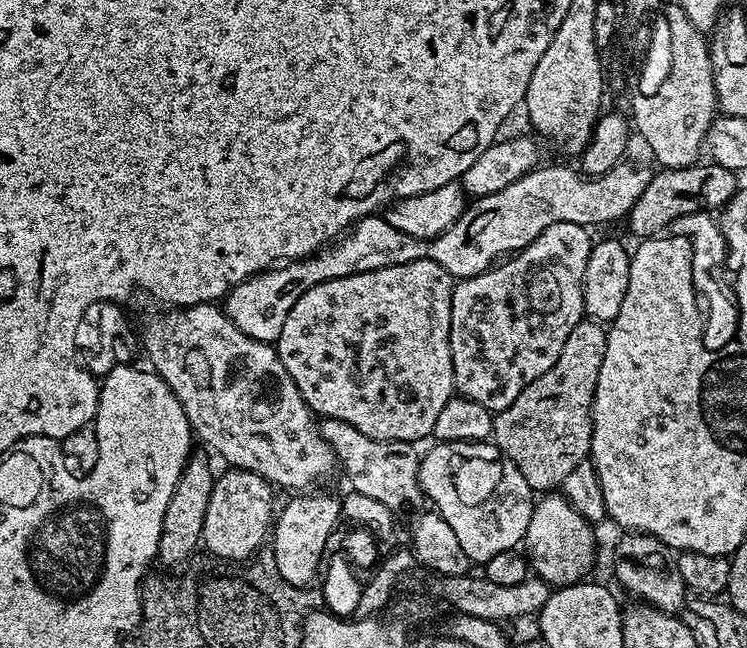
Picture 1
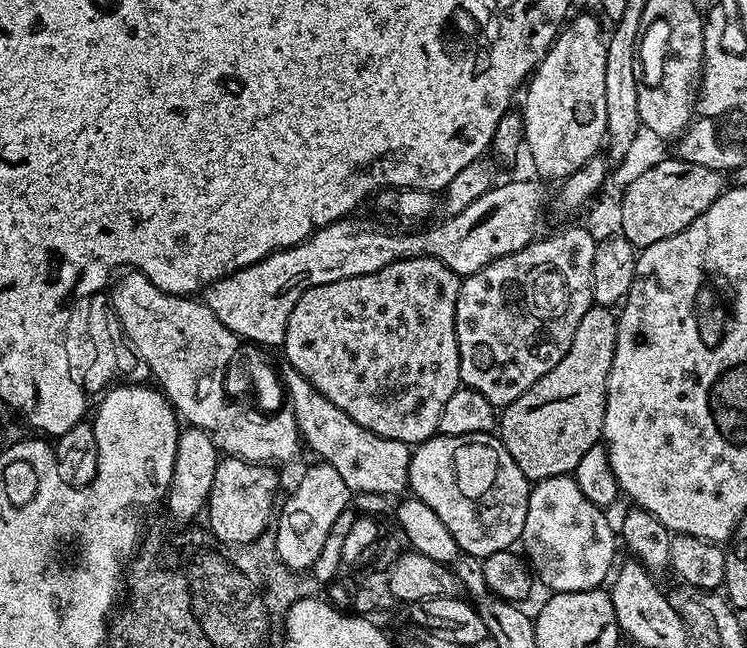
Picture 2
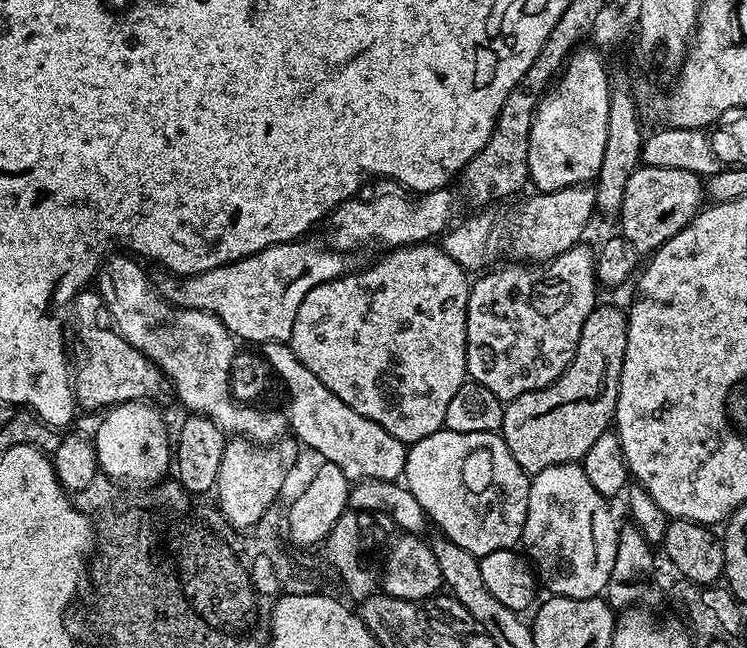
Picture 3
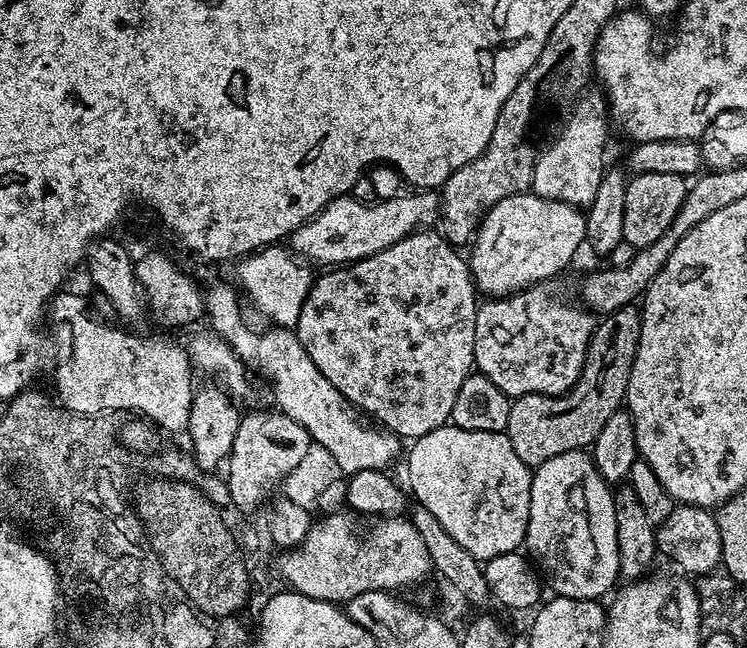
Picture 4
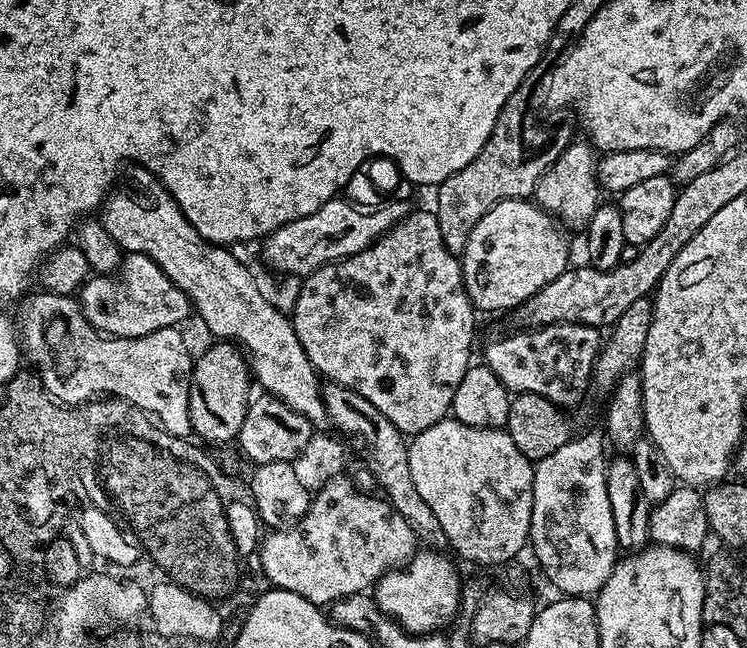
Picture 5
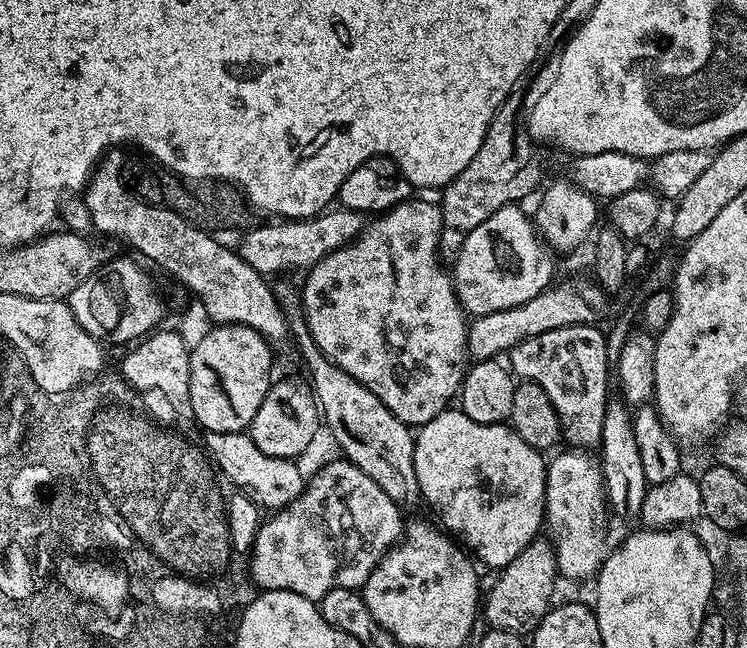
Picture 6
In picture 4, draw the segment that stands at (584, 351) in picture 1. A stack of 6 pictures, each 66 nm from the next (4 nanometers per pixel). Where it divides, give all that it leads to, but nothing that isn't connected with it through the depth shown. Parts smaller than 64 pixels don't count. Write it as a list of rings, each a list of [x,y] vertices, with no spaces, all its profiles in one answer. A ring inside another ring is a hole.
[[[635,303],[628,304],[617,312],[605,315],[596,325],[588,343],[588,352],[584,355],[584,369],[578,382],[562,396],[539,396],[527,392],[525,396],[518,396],[512,400],[510,422],[508,423],[508,437],[510,446],[514,446],[514,454],[522,458],[530,466],[537,466],[546,462],[548,458],[565,454],[566,451],[587,449],[595,444],[598,434],[602,434],[602,426],[615,412],[621,411],[628,394],[630,370],[634,366],[634,354],[638,350],[640,337],[640,308]]]

